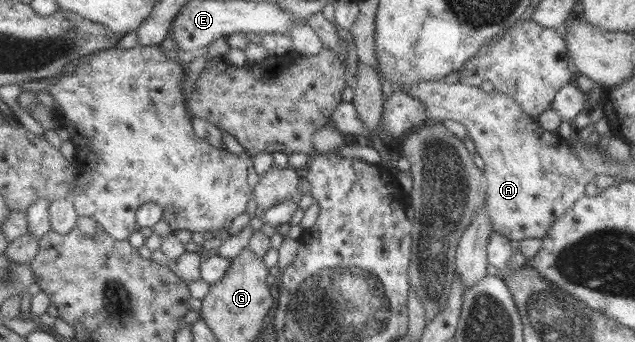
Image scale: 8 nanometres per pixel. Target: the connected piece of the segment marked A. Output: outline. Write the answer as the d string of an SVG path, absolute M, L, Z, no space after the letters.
M443 80L409 84L402 88L402 91L421 102L428 122L438 125L442 120L453 120L463 126L475 146L475 152L485 164L483 179L492 230L509 238L513 243L523 238L542 238L552 223L584 195L584 186L595 177L595 174L586 170L575 157L571 141L560 137L557 132L542 129L533 119L528 118L526 112L522 112L517 102L507 94L494 90L484 92L479 86L458 81L455 84L446 84Z

